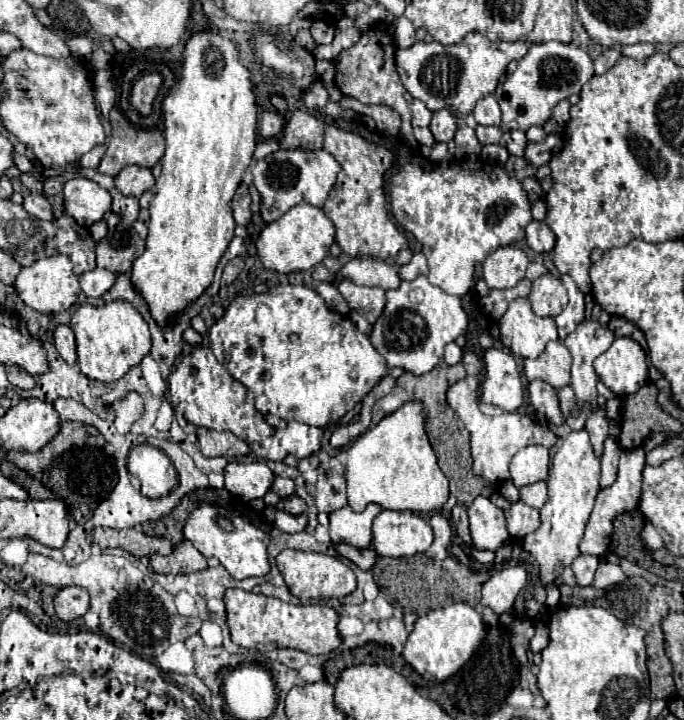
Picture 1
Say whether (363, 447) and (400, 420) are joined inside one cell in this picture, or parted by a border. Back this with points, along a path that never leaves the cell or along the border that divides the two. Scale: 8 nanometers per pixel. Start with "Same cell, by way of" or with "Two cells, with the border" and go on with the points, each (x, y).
Same cell, by way of (383, 441)

